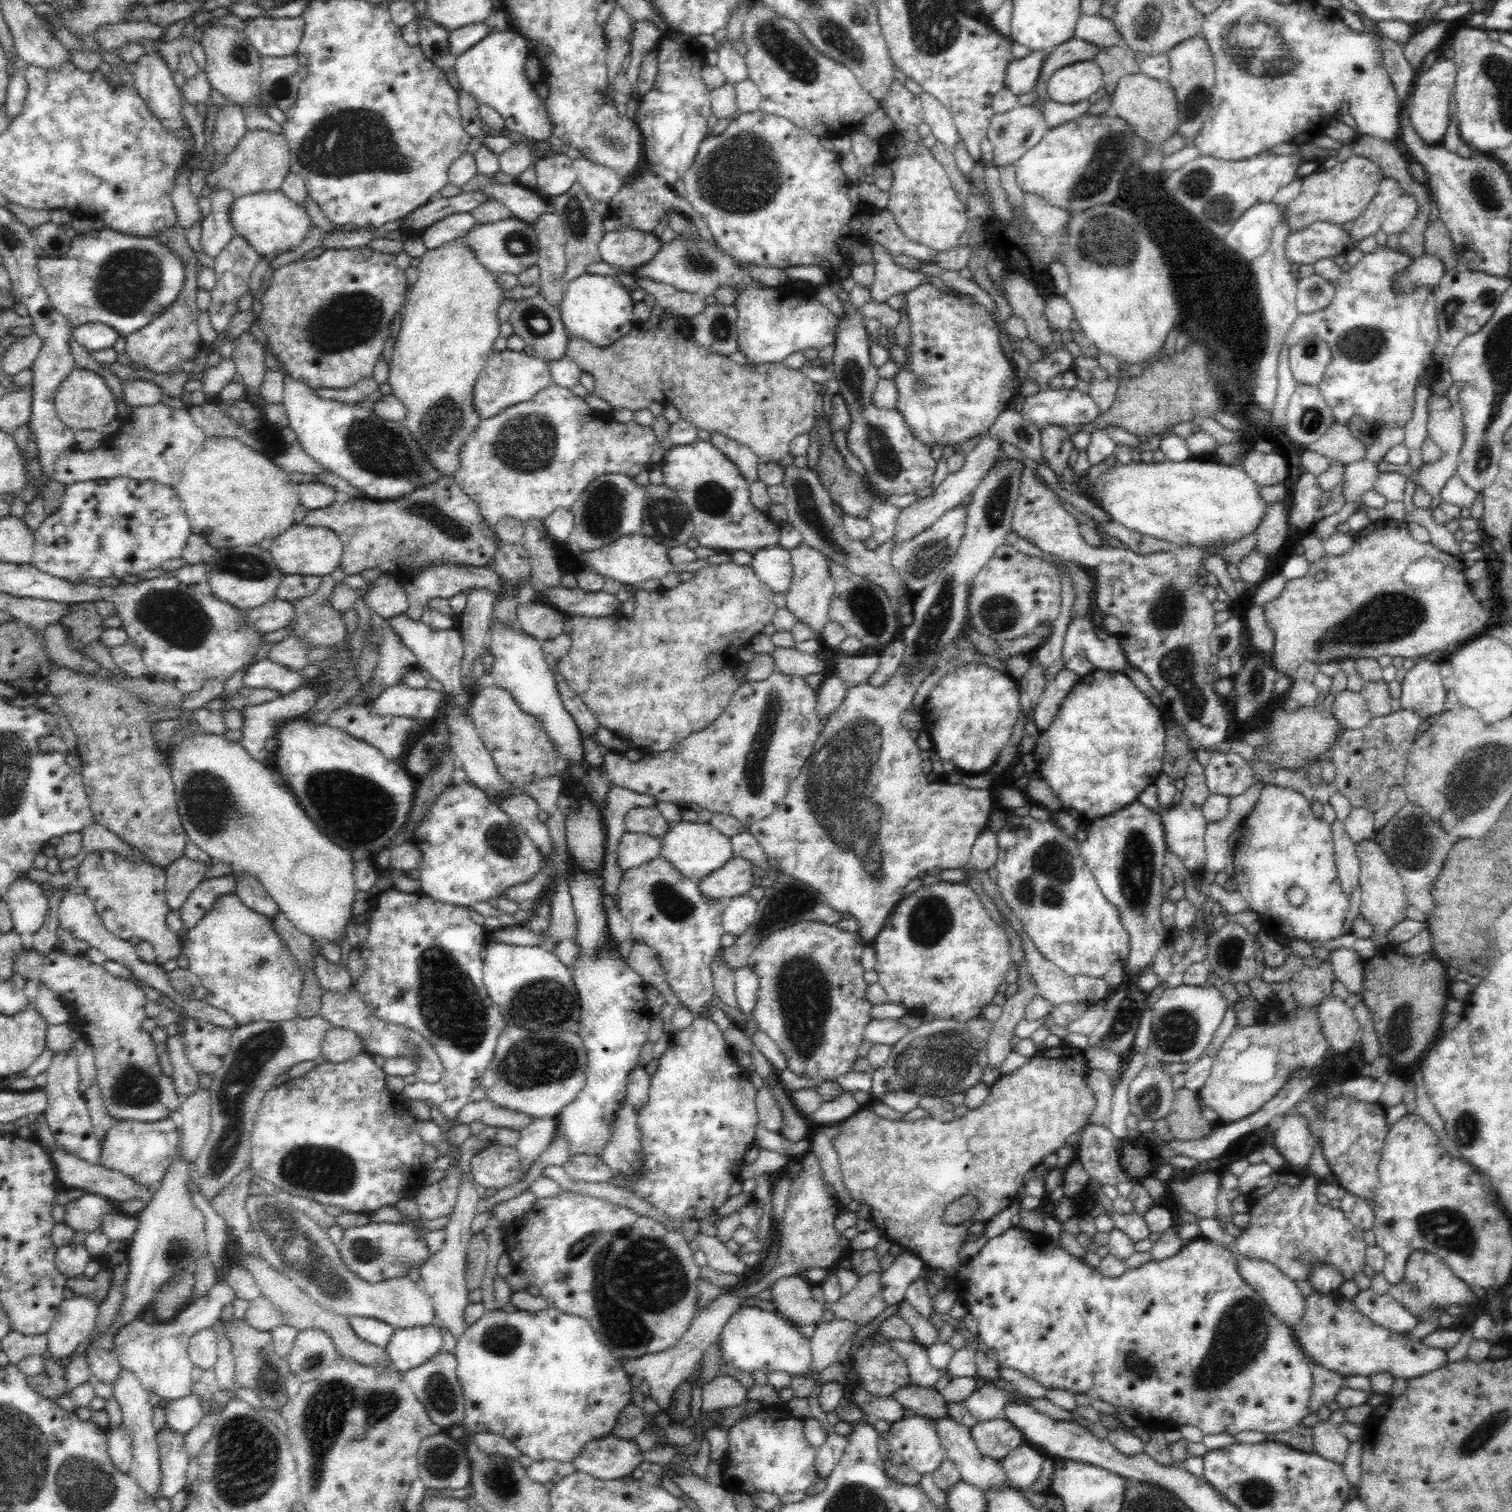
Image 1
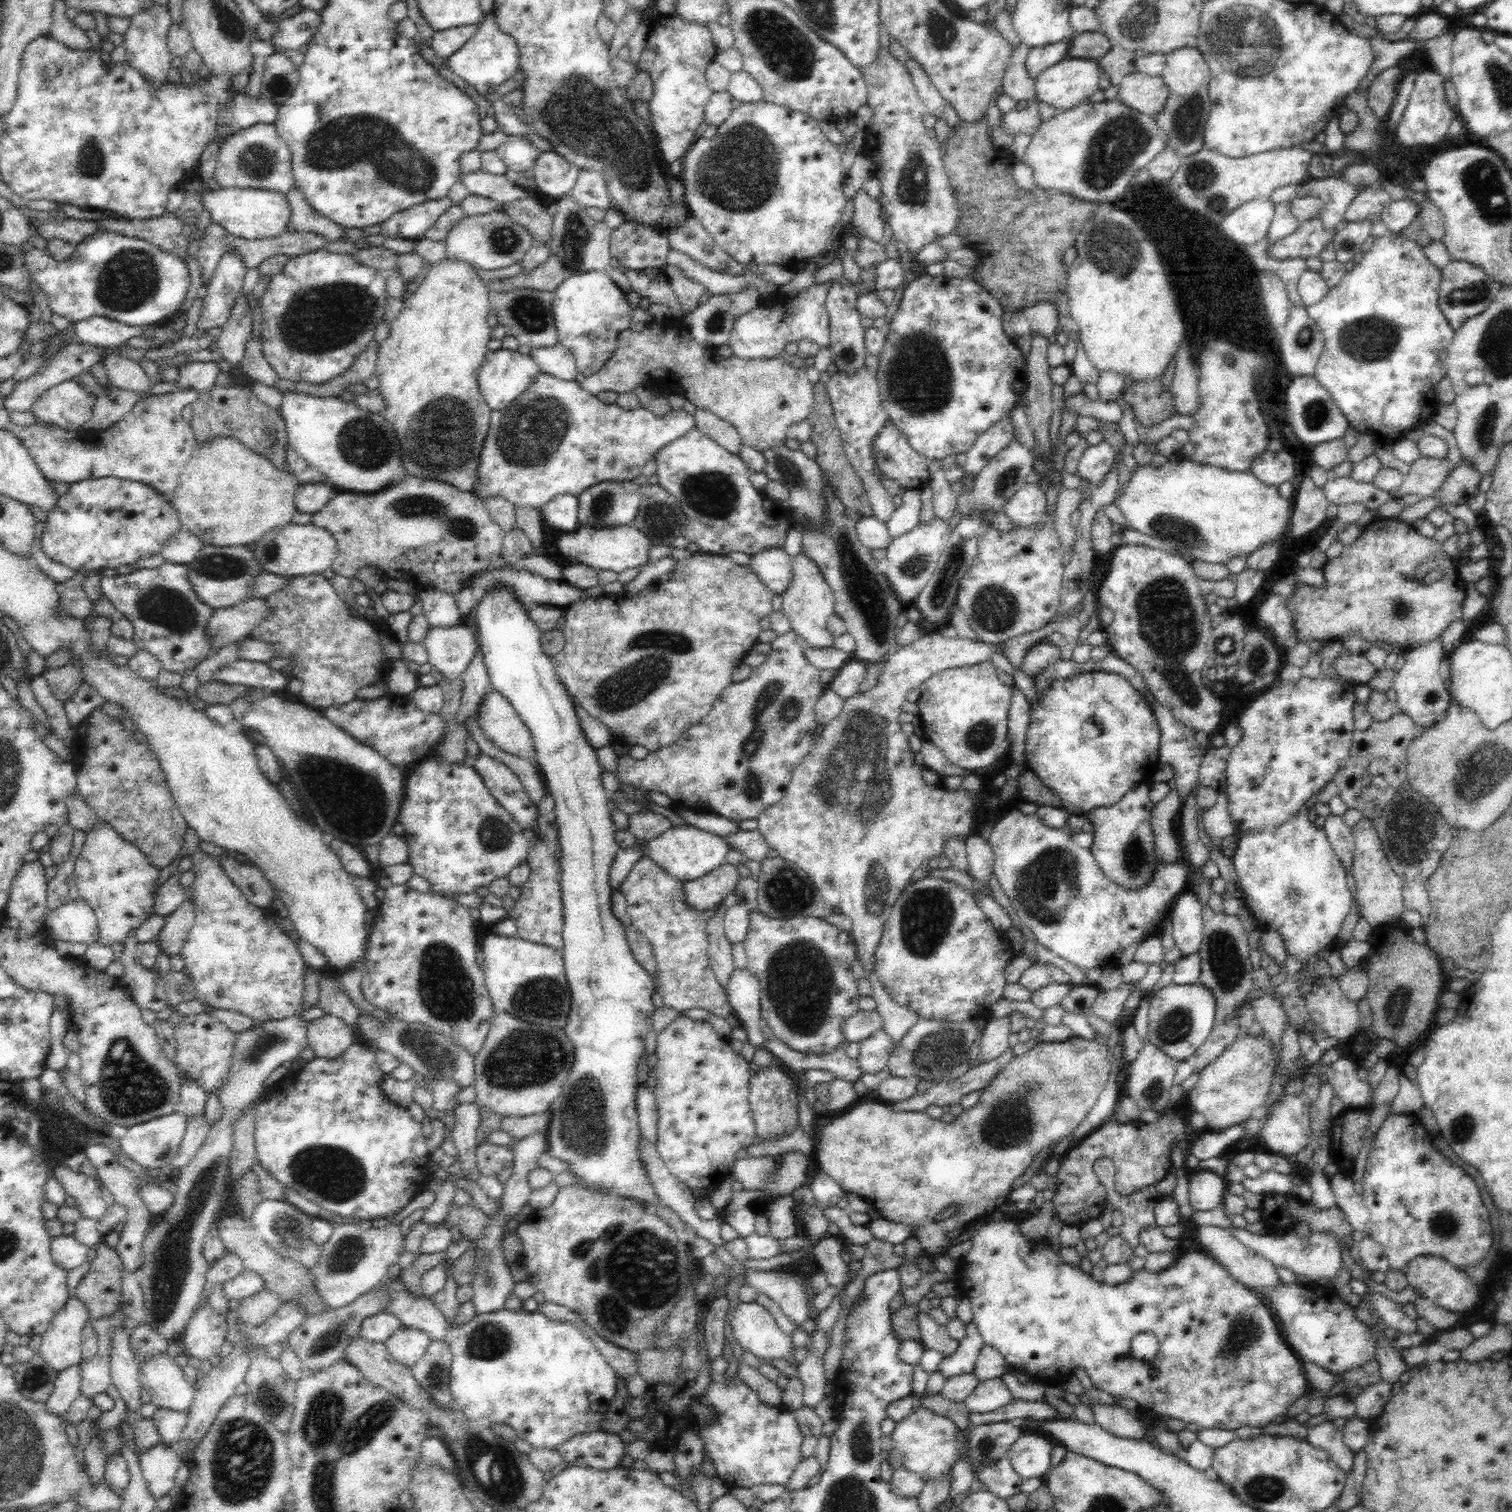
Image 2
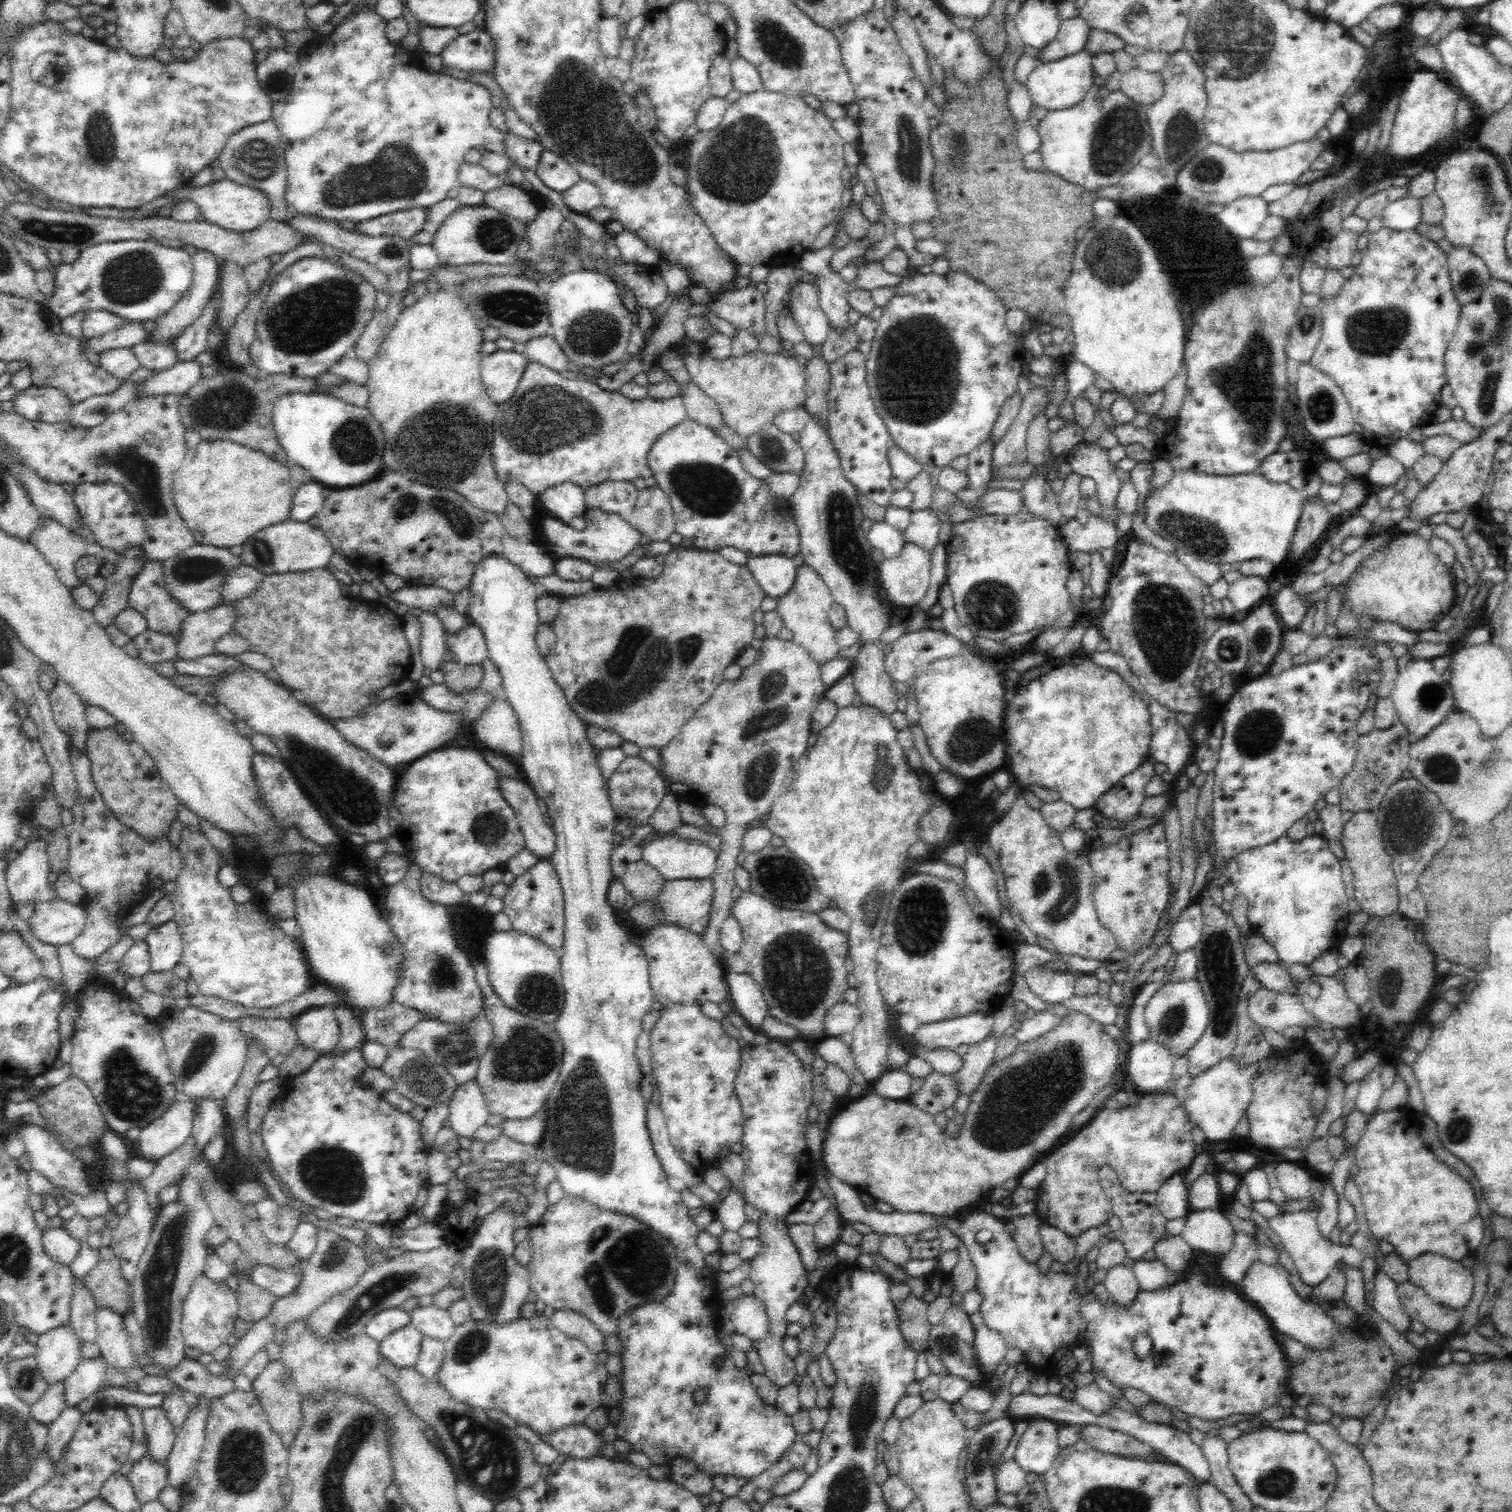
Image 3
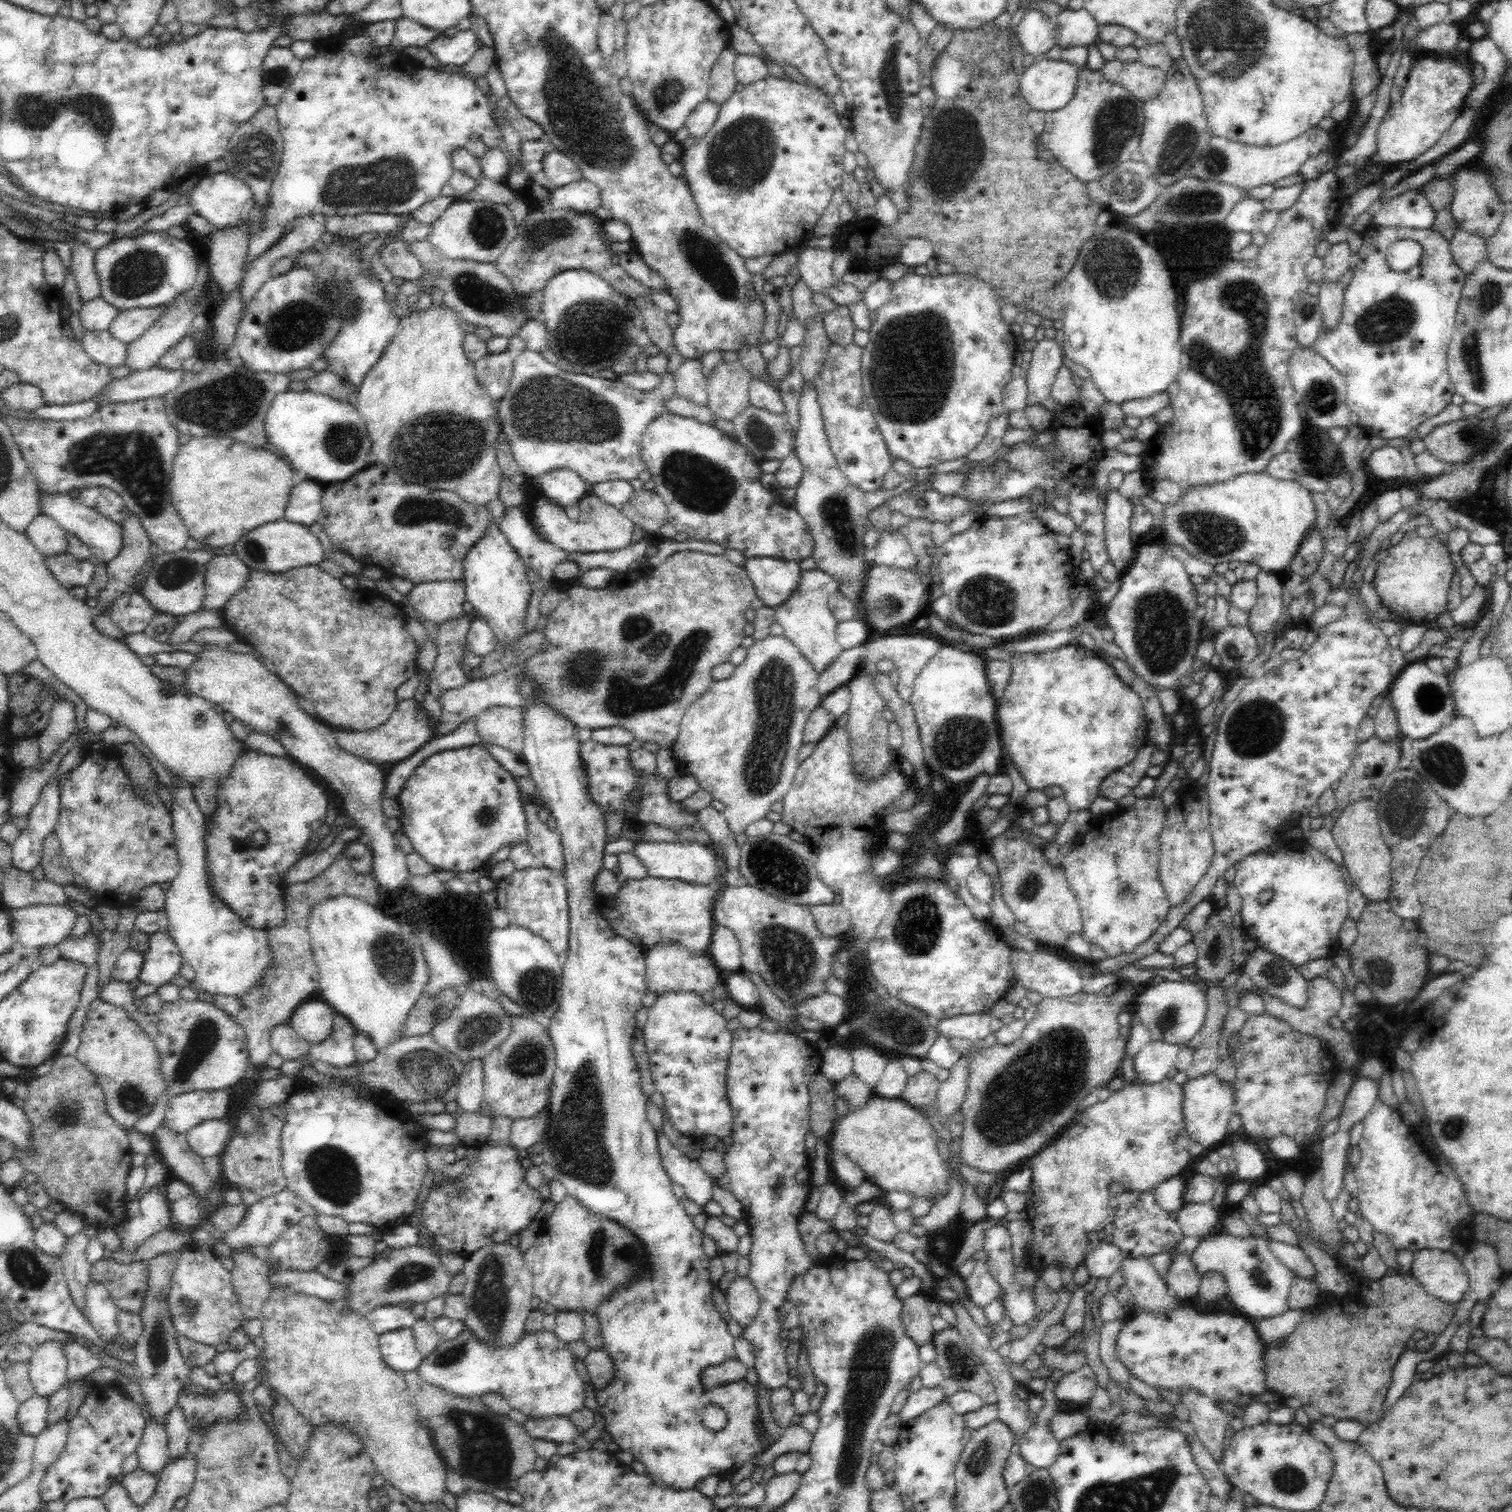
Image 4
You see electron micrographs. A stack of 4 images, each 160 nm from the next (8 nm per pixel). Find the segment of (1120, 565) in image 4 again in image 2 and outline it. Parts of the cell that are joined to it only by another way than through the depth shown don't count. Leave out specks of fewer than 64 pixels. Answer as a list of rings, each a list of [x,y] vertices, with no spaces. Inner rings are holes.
[[[1100,441],[1093,447],[1088,447],[1083,452],[1077,463],[1076,474],[1084,480],[1091,482],[1092,486],[1099,485],[1107,472],[1111,469],[1115,457],[1114,449],[1110,443]]]

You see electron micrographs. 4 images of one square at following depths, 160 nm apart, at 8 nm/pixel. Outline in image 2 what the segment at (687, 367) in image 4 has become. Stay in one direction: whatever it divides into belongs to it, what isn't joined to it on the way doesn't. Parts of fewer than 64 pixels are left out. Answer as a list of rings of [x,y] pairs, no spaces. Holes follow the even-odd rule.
[[[696,408],[694,422],[695,428],[705,436],[715,440],[722,448],[738,456],[742,448],[742,439],[736,428],[728,421],[715,416],[713,412]]]

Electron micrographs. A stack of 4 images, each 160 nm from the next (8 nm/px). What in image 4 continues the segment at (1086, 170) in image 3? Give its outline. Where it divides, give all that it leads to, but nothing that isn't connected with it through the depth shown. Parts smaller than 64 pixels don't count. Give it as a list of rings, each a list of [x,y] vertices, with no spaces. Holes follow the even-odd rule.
[[[1087,66],[1078,72],[1078,86],[1072,100],[1060,110],[1045,113],[1045,127],[1038,135],[1043,145],[1050,150],[1057,163],[1066,168],[1076,179],[1084,183],[1100,181],[1116,164],[1130,161],[1139,150],[1144,126],[1144,103],[1130,94],[1121,83],[1108,82],[1101,71],[1091,71]]]

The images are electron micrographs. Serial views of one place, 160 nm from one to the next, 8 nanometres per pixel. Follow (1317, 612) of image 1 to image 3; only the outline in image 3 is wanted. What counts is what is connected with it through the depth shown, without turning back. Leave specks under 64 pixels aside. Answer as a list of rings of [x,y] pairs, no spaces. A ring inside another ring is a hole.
[[[1399,532],[1370,557],[1363,560],[1347,580],[1346,604],[1357,617],[1367,614],[1376,623],[1396,623],[1412,632],[1436,629],[1447,622],[1447,615],[1456,604],[1455,583],[1450,577],[1450,568],[1430,550],[1429,540],[1415,533]]]

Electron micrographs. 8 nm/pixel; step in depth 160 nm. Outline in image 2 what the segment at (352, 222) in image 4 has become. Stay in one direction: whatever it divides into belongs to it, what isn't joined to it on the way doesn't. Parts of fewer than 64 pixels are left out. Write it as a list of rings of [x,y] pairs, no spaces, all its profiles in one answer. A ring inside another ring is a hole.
[[[448,198],[430,199],[398,212],[380,224],[382,235],[390,238],[418,240],[454,202]]]

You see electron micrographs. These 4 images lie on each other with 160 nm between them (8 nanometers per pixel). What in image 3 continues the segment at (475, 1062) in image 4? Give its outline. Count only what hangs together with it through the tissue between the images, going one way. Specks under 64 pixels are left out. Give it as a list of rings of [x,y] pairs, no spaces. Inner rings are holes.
[[[475,1078],[457,1086],[448,1106],[448,1121],[457,1137],[472,1140],[479,1128],[486,1125],[489,1113]]]

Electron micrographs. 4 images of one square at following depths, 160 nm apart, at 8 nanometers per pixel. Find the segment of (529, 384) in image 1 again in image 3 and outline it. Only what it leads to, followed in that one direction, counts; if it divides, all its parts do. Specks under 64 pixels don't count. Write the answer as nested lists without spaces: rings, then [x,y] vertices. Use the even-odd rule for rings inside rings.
[[[496,349],[480,360],[481,381],[489,398],[498,404],[506,402],[517,389],[528,364],[523,353]]]

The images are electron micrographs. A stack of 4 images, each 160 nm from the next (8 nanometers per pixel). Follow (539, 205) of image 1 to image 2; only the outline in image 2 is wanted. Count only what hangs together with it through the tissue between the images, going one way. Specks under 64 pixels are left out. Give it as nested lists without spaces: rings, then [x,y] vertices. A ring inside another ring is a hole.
[[[482,170],[462,175],[460,182],[470,191],[470,195],[487,197],[502,204],[512,204],[514,200],[527,198],[525,188],[507,180],[505,175],[494,175]]]

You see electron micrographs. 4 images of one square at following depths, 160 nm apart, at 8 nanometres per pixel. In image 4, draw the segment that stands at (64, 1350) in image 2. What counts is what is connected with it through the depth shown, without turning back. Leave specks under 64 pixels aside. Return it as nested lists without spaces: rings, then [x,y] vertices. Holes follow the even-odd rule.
[[[48,1340],[39,1344],[26,1363],[35,1394],[48,1397],[67,1385],[68,1361],[60,1341]]]

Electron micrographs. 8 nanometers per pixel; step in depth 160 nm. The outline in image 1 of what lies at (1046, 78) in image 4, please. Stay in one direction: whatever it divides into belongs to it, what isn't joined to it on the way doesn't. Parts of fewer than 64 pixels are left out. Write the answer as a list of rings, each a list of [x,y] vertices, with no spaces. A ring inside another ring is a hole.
[[[1095,60],[1074,62],[1051,72],[1046,91],[1048,98],[1074,104],[1086,100],[1104,86],[1101,68]]]

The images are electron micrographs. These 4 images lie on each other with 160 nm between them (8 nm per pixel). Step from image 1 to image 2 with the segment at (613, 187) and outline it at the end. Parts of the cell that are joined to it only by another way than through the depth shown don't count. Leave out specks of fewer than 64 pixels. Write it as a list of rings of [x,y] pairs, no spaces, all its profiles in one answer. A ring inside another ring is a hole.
[[[580,170],[574,189],[569,193],[580,206],[608,211],[613,208],[607,181],[596,170]]]

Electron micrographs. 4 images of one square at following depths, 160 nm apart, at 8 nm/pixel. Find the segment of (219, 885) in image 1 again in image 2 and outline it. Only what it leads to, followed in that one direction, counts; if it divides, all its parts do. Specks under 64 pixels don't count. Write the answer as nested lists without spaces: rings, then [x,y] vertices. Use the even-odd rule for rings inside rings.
[[[187,898],[172,914],[166,917],[164,928],[158,934],[158,950],[164,951],[168,957],[178,954],[186,942],[188,933],[196,918],[195,905]]]

